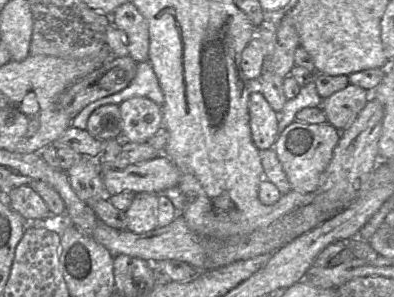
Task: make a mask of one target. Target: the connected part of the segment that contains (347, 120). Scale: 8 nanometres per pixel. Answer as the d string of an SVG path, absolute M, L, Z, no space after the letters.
M348 84L344 89L323 99L321 109L327 123L339 131L346 129L358 116L369 100L369 92Z

